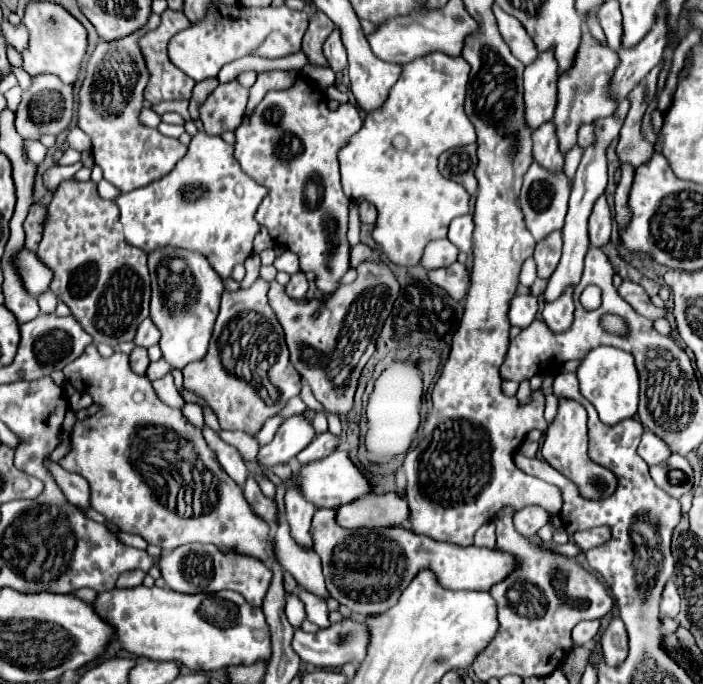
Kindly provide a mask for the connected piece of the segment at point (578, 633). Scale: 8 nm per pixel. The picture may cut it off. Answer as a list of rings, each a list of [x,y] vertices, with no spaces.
[[[582,621],[582,623],[578,623],[572,629],[572,641],[574,641],[574,645],[582,647],[582,645],[590,643],[596,637],[598,627],[600,627],[600,621]]]

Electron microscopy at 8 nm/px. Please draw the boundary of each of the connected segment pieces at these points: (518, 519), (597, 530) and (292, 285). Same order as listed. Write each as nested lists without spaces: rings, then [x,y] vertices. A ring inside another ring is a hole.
[[[528,505],[528,507],[514,513],[514,527],[524,537],[534,537],[536,531],[550,521],[550,517],[552,515],[548,511],[544,511],[542,507]]]
[[[594,527],[594,529],[588,529],[588,531],[578,531],[572,535],[574,543],[582,549],[582,551],[588,551],[596,545],[602,545],[610,539],[610,529],[608,527]]]
[[[302,271],[294,273],[286,285],[286,293],[294,299],[304,299],[306,297],[306,291],[308,291],[308,281],[306,281],[306,275]]]

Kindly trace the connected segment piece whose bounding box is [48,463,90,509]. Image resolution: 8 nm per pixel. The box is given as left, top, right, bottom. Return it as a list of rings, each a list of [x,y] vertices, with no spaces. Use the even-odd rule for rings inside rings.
[[[48,463],[48,469],[52,469],[56,483],[60,485],[62,493],[66,495],[66,499],[72,505],[76,505],[80,509],[90,509],[90,485],[84,477],[62,469],[58,463]]]

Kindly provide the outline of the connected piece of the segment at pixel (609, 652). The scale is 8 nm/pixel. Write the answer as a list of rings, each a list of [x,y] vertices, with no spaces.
[[[614,617],[608,623],[608,627],[602,631],[600,639],[602,639],[604,657],[608,659],[610,665],[618,665],[618,661],[622,661],[624,655],[628,655],[628,637],[626,637],[626,629],[624,629],[624,623],[620,621],[620,617]]]

